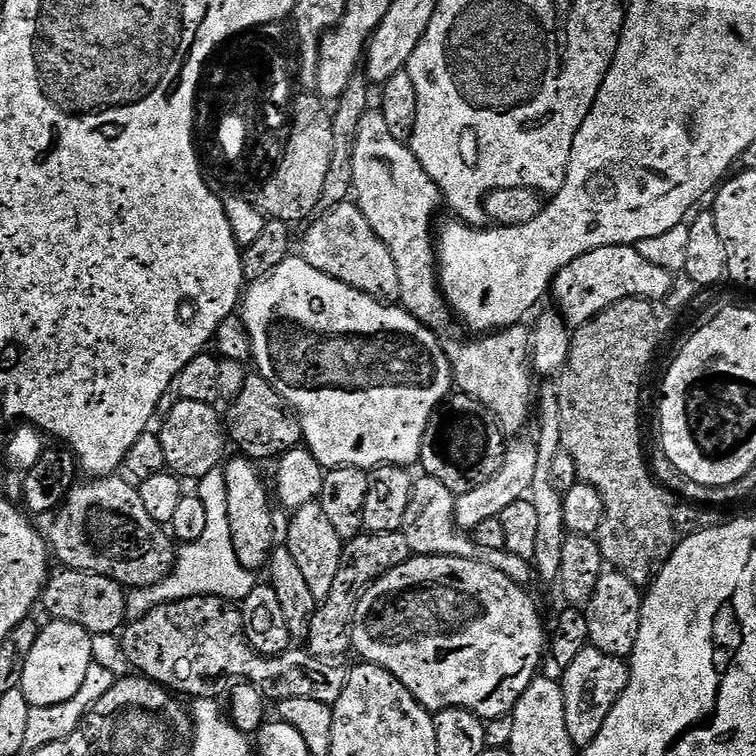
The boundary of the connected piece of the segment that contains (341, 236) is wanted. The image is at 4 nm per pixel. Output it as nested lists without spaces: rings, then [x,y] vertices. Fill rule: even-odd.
[[[348,202],[330,209],[305,234],[302,259],[314,266],[314,270],[322,270],[322,274],[367,296],[375,296],[385,302],[395,301],[399,297],[398,266],[394,266],[390,250],[382,242],[382,238],[374,234],[370,222],[366,222],[362,210],[355,203]]]

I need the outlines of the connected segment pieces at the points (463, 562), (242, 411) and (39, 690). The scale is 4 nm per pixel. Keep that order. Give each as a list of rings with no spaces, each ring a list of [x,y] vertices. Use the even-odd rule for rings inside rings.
[[[413,555],[412,559],[394,570],[390,570],[382,578],[378,578],[378,582],[371,584],[362,593],[352,623],[352,647],[355,655],[360,655],[361,661],[377,664],[385,668],[390,674],[394,674],[394,678],[398,678],[398,682],[402,682],[402,686],[406,686],[406,690],[410,690],[410,694],[414,694],[414,698],[421,706],[433,714],[440,713],[444,708],[464,708],[480,717],[484,722],[507,717],[515,708],[518,698],[522,698],[526,686],[530,686],[530,682],[536,679],[541,671],[540,659],[543,656],[545,659],[546,656],[544,620],[540,617],[539,610],[536,609],[535,598],[528,591],[529,589],[525,585],[512,580],[502,570],[490,566],[480,558],[467,560],[457,556]]]
[[[249,374],[242,394],[230,401],[228,414],[226,412],[227,439],[241,448],[243,455],[253,462],[272,460],[285,456],[292,448],[301,447],[304,431],[299,419],[288,421],[284,417],[285,400],[276,393],[275,386],[264,376]]]
[[[53,618],[47,622],[49,624],[45,623],[40,629],[38,642],[34,642],[34,650],[30,650],[30,658],[26,658],[26,670],[22,673],[19,686],[26,702],[34,708],[70,702],[70,698],[74,698],[74,694],[82,690],[82,682],[86,682],[86,670],[90,670],[94,663],[94,636],[91,633],[74,622]]]

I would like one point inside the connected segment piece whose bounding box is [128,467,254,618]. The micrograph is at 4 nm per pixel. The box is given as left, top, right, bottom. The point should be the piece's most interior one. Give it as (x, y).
(208, 567)

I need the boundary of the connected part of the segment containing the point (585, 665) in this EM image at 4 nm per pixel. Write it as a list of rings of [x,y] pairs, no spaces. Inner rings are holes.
[[[586,647],[570,666],[563,669],[562,683],[566,698],[566,730],[570,730],[570,738],[577,749],[590,746],[594,738],[598,738],[598,730],[606,722],[610,710],[618,702],[618,698],[628,685],[629,665],[623,659],[611,657],[602,650]]]

